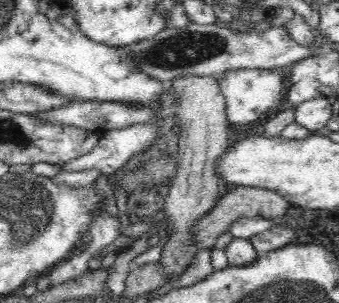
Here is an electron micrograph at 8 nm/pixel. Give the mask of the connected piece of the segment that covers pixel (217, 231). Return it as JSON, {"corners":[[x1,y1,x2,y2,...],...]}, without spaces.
{"corners":[[236,187,229,193,220,197,216,206,202,217,192,231,192,241,202,250,212,250,218,238,230,230,233,221,242,217,262,216,262,218,280,218,288,210,290,203,288,199,280,196,277,192,268,189,254,187]]}

